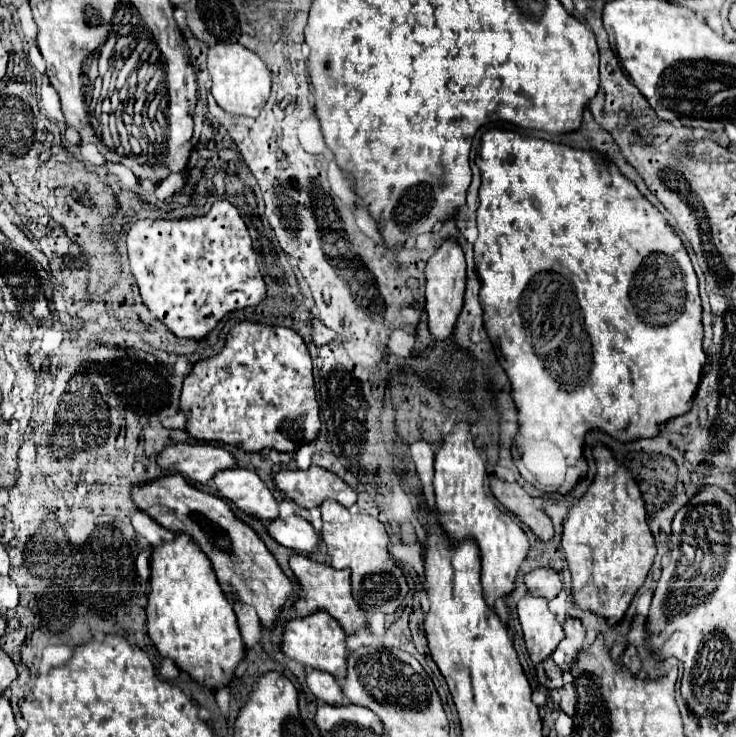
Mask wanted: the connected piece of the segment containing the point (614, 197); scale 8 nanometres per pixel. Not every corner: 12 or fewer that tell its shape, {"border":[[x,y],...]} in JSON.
{"border":[[491,129],[475,267],[521,437],[655,437],[691,259],[597,153]]}

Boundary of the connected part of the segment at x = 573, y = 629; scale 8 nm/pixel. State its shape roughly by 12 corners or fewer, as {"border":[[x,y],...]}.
{"border":[[565,617],[565,639],[559,649],[567,665],[585,643],[585,629],[577,617]]}

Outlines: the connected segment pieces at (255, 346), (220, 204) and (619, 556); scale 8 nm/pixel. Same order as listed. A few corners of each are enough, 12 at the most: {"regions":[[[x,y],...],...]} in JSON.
{"regions":[[[239,321],[183,381],[199,441],[293,453],[319,433],[299,333]],[[237,207],[139,219],[143,303],[201,339],[265,281]],[[609,447],[563,521],[573,599],[617,623],[657,553]]]}

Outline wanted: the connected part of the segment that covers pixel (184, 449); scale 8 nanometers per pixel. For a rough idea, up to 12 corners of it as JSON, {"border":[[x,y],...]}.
{"border":[[211,443],[169,445],[157,463],[191,483],[237,467],[227,449]]}

